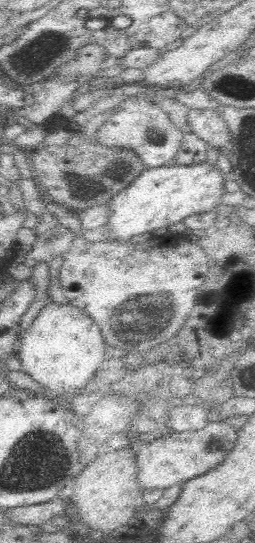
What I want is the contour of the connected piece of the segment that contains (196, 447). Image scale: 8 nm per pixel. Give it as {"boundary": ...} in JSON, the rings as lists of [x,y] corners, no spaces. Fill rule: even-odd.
{"boundary":[[[221,418],[216,422],[209,421],[202,430],[169,433],[172,436],[146,444],[142,450],[136,452],[138,486],[142,490],[166,490],[212,470],[236,445],[238,427],[234,421]]]}

